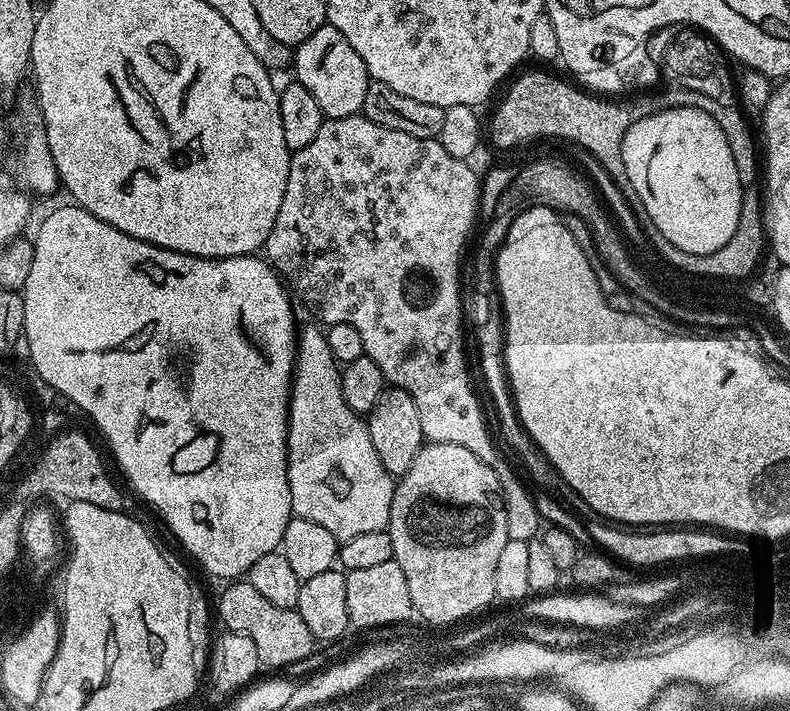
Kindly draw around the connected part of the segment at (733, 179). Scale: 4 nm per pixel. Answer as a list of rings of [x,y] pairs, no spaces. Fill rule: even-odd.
[[[664,108],[634,122],[620,143],[620,163],[624,167],[623,179],[628,179],[629,186],[636,191],[646,220],[658,225],[662,235],[693,252],[709,252],[710,246],[724,244],[741,182],[726,134],[722,134],[722,126],[710,114],[697,108]]]

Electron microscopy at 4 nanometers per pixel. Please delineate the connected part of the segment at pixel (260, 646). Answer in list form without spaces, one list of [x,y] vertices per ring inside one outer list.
[[[244,578],[225,583],[221,588],[224,589],[220,592],[220,601],[214,604],[215,615],[216,612],[220,615],[227,631],[242,634],[254,642],[260,663],[265,669],[291,669],[313,652],[314,641],[310,630],[295,608],[274,606],[267,598],[262,598],[262,594],[258,594],[258,590],[254,590],[254,586],[250,586]]]

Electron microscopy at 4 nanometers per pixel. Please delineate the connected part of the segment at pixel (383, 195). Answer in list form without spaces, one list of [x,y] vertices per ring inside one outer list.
[[[363,114],[333,120],[325,119],[314,142],[310,142],[310,146],[302,146],[302,150],[291,153],[291,158],[290,174],[286,178],[286,194],[282,194],[282,206],[278,209],[278,218],[274,218],[274,230],[270,230],[268,241],[262,249],[268,263],[279,273],[283,283],[308,303],[309,310],[317,312],[324,319],[325,325],[349,324],[354,326],[354,330],[358,330],[362,338],[364,355],[378,362],[378,370],[382,370],[385,381],[391,387],[406,390],[410,398],[414,398],[418,414],[422,414],[425,441],[454,442],[458,446],[466,446],[466,450],[478,454],[482,462],[492,467],[494,474],[498,474],[500,490],[504,494],[504,509],[508,511],[509,540],[533,539],[542,528],[542,519],[535,508],[533,493],[524,489],[524,484],[516,477],[515,470],[500,457],[499,450],[492,445],[492,436],[488,433],[488,424],[484,421],[480,400],[472,389],[471,378],[468,377],[468,364],[464,361],[464,336],[460,333],[460,251],[464,248],[464,239],[467,238],[472,223],[478,220],[481,181],[478,172],[476,176],[468,160],[459,160],[450,155],[439,139],[414,138],[411,134],[401,134],[399,130],[386,130],[386,126],[370,122],[370,118]]]

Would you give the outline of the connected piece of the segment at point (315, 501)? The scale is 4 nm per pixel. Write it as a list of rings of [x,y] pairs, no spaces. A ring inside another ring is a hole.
[[[301,327],[296,345],[296,366],[292,374],[292,393],[288,395],[288,481],[290,482],[292,515],[301,516],[310,522],[318,522],[318,526],[330,530],[330,534],[334,534],[337,541],[343,542],[358,534],[370,534],[370,530],[383,532],[387,529],[390,502],[394,498],[396,480],[388,473],[386,466],[382,466],[382,458],[378,458],[378,450],[374,450],[374,442],[370,442],[367,419],[361,413],[350,410],[350,406],[346,406],[346,398],[342,398],[341,371],[341,365],[336,363],[334,354],[330,354],[330,342],[326,342],[324,332],[321,329]]]

